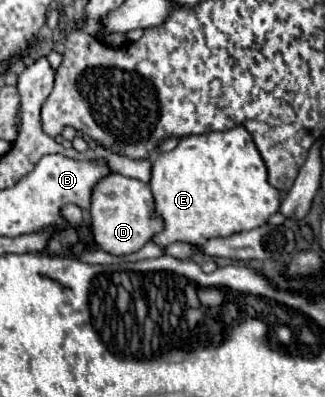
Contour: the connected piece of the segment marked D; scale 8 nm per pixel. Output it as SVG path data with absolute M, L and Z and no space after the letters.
M118 173L104 177L92 193L90 221L98 247L110 255L128 255L144 247L156 233L164 229L164 221L154 213L154 197L148 183Z

